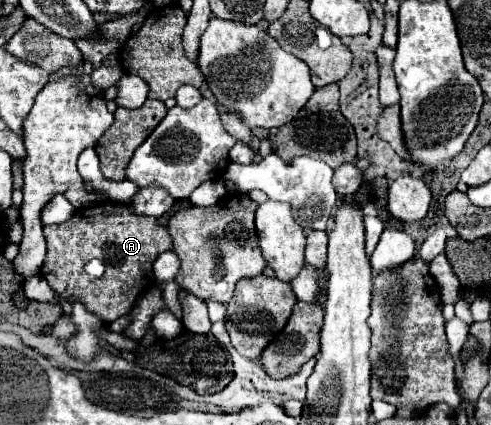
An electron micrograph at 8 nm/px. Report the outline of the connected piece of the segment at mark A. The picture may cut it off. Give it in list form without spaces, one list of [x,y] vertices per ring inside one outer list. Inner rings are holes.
[[[110,200],[78,208],[74,216],[62,224],[44,226],[44,238],[48,254],[42,264],[42,276],[50,288],[68,302],[84,302],[88,310],[108,324],[128,314],[134,302],[156,284],[152,264],[162,252],[172,250],[168,230],[158,224],[154,216],[136,214],[128,204]],[[92,258],[104,262],[106,272],[102,278],[92,278],[84,272],[84,264]]]

